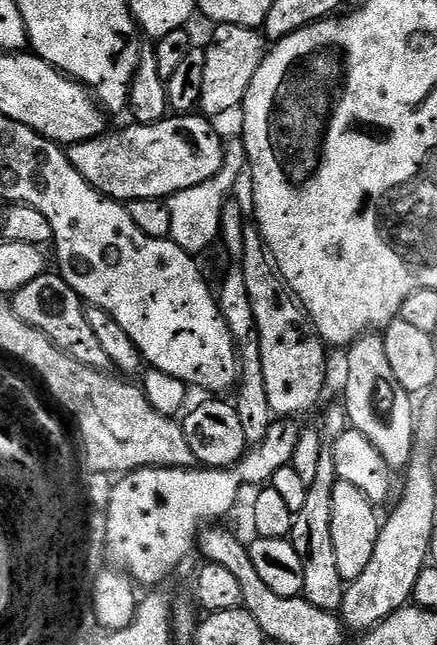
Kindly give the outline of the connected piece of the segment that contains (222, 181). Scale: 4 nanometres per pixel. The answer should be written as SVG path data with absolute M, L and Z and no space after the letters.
M229 143L224 149L224 165L218 174L214 174L214 178L210 178L206 182L202 182L202 186L190 186L190 190L182 190L178 194L168 197L166 203L170 210L170 238L182 250L193 254L204 252L212 243L217 243L220 236L220 218L224 212L225 204L229 203L232 191L236 188L236 183L240 180L240 175L245 175L246 172L246 157L244 154L243 143Z

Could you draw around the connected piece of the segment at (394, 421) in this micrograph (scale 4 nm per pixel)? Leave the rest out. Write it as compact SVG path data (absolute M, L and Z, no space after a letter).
M380 334L359 336L347 345L348 373L344 376L344 400L342 407L348 413L349 425L361 432L378 454L384 456L389 466L407 465L414 451L414 404L409 393L394 380L394 370L386 358L384 337Z

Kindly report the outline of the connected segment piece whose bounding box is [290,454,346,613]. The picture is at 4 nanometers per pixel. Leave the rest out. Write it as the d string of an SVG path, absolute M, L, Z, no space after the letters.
M321 454L318 458L318 475L314 482L308 484L306 490L306 502L302 505L302 510L298 510L292 518L292 535L290 537L294 550L298 550L298 559L302 561L302 586L304 587L303 599L310 602L310 606L318 606L318 610L323 612L339 613L344 597L346 581L342 574L338 574L338 561L334 555L334 537L330 535L330 518L334 514L330 502L334 499L334 486L337 482L336 467L331 454Z

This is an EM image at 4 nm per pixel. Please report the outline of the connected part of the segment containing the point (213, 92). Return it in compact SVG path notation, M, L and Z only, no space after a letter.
M218 24L211 29L212 45L206 48L206 74L202 77L202 96L198 105L205 117L217 118L241 107L250 82L266 55L266 40L255 28Z

